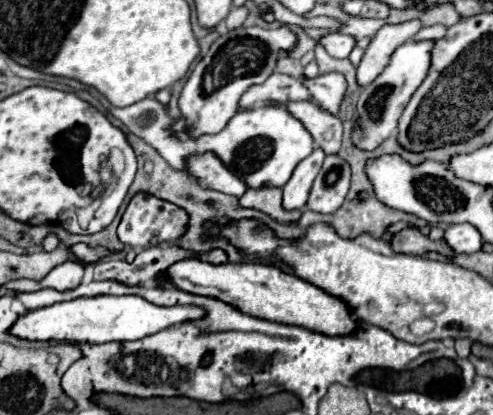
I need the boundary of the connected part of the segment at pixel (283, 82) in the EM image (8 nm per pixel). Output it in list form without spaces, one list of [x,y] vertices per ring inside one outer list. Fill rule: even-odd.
[[[272,73],[264,83],[252,85],[242,97],[240,97],[240,107],[258,107],[268,101],[300,101],[300,99],[310,99],[308,89],[302,85],[300,79],[294,79],[290,75],[282,73]]]

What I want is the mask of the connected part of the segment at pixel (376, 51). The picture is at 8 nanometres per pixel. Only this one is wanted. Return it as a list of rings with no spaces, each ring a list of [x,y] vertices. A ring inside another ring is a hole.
[[[406,21],[402,25],[384,25],[372,37],[372,41],[370,41],[368,49],[364,51],[364,57],[356,69],[358,85],[366,87],[368,83],[372,83],[390,63],[390,57],[394,55],[396,47],[400,47],[410,37],[414,37],[420,27],[422,27],[420,21]]]

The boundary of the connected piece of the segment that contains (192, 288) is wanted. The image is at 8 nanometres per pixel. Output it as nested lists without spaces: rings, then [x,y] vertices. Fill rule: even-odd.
[[[186,259],[174,263],[168,269],[168,277],[182,291],[216,297],[234,305],[242,313],[276,323],[298,325],[330,337],[352,335],[352,331],[356,331],[356,323],[360,323],[352,317],[352,311],[348,311],[348,307],[340,303],[340,299],[332,299],[332,295],[320,291],[320,287],[304,283],[304,279],[296,279],[296,275],[282,273],[280,269],[264,263],[210,265],[198,259]]]

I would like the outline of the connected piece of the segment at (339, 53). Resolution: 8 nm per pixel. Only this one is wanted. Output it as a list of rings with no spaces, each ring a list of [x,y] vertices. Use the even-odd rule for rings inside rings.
[[[328,33],[320,39],[320,45],[336,59],[344,59],[350,55],[352,47],[356,45],[356,41],[348,35],[342,35],[342,33]]]

